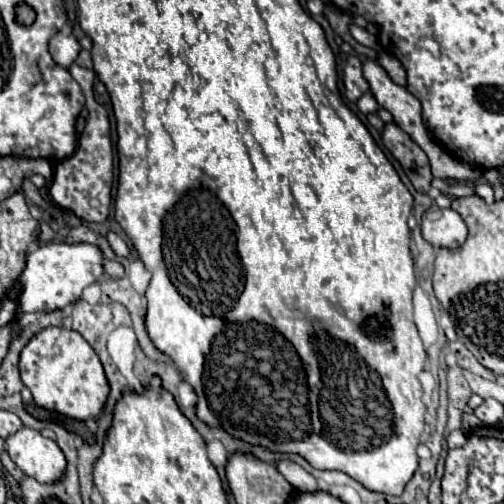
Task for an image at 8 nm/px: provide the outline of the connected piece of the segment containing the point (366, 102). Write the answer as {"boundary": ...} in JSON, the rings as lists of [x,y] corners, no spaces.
{"boundary":[[[365,93],[359,101],[357,101],[357,107],[361,109],[361,113],[365,113],[365,115],[369,113],[375,113],[380,108],[377,101],[373,99],[373,95],[371,93]]]}

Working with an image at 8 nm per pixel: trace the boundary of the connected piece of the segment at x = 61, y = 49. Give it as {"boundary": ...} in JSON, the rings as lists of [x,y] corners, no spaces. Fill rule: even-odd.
{"boundary":[[[57,33],[57,35],[49,41],[49,51],[51,51],[51,55],[53,55],[53,59],[55,59],[57,65],[69,67],[69,65],[77,59],[77,55],[79,55],[79,51],[81,51],[81,45],[79,45],[79,41],[77,41],[75,35]]]}

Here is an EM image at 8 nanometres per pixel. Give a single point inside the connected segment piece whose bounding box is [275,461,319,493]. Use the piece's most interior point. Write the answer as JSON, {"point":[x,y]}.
{"point":[299,478]}

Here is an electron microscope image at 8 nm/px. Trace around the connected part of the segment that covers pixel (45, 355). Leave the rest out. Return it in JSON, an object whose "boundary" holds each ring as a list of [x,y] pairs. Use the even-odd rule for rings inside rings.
{"boundary":[[[49,327],[39,331],[23,349],[19,369],[21,379],[33,393],[35,403],[49,411],[57,411],[79,421],[89,421],[97,419],[107,403],[109,383],[103,365],[93,347],[73,329]]]}

